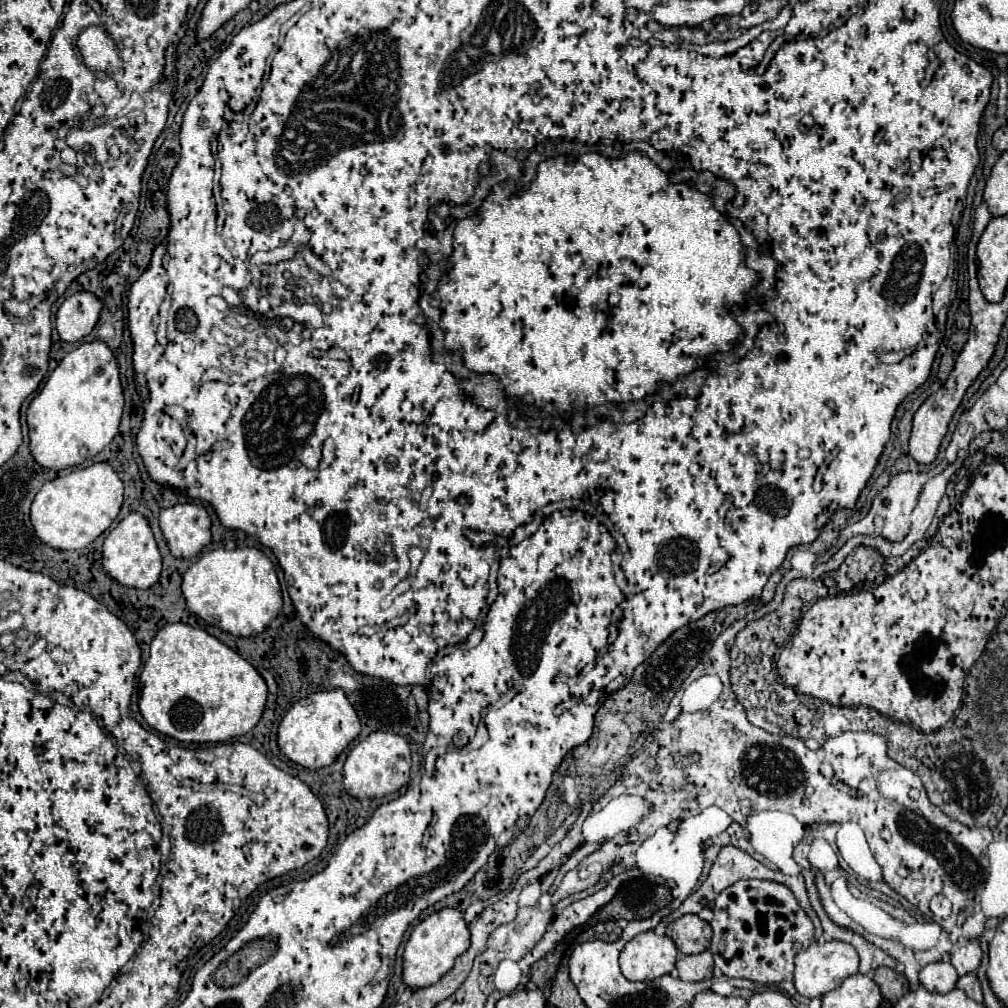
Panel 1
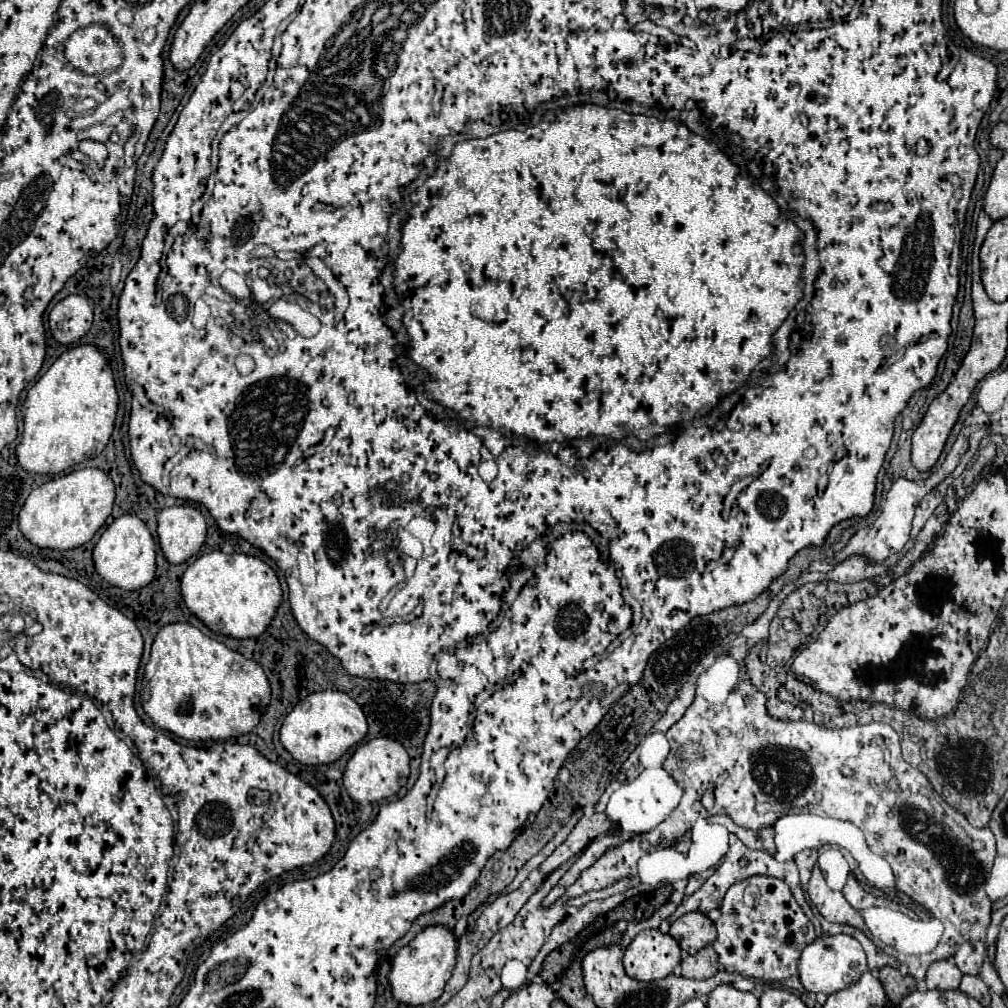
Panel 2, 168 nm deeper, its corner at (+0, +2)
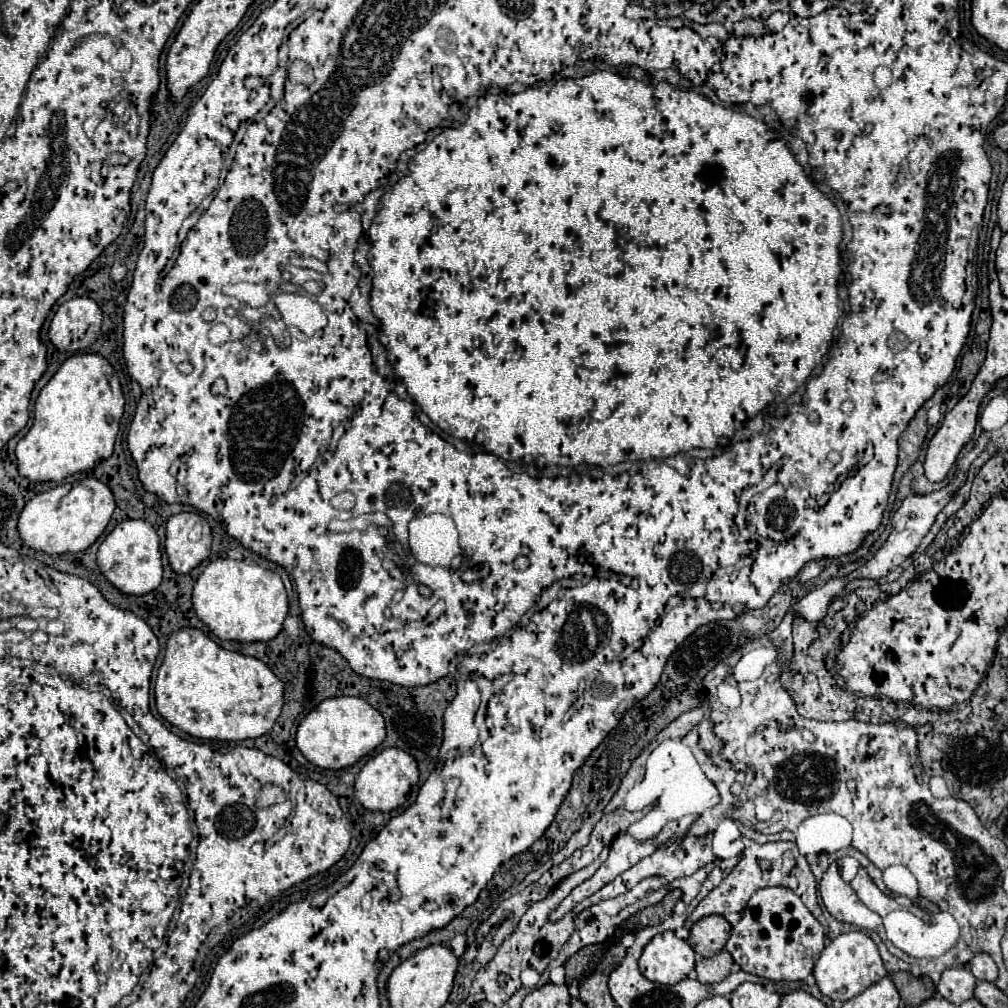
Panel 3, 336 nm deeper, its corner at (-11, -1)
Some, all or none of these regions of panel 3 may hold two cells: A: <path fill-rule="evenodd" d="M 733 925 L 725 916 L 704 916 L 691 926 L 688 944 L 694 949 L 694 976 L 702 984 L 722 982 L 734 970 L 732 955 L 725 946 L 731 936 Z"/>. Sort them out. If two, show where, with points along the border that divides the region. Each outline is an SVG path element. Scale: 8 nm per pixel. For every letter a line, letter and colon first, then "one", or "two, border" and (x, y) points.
A: two, border (724, 949), (709, 957), (696, 954)

